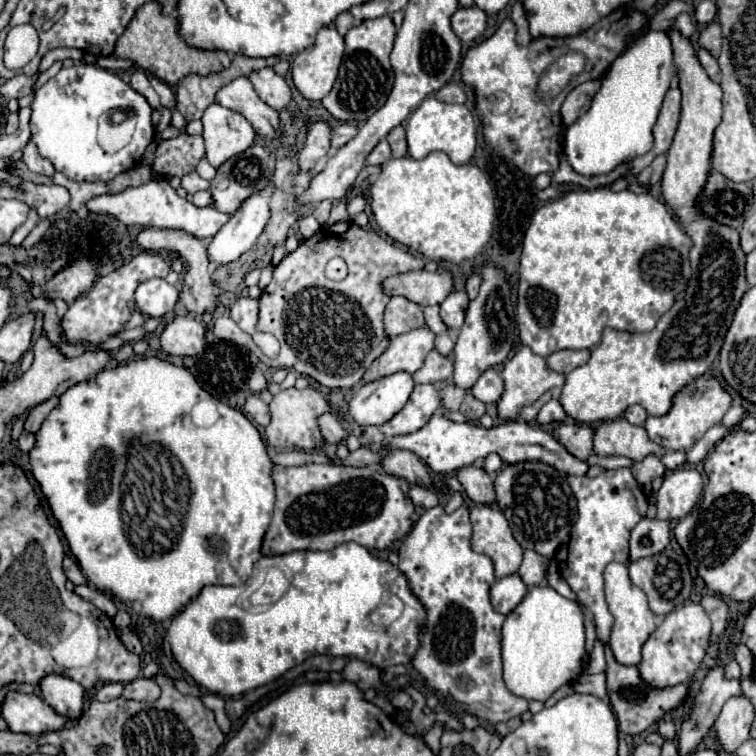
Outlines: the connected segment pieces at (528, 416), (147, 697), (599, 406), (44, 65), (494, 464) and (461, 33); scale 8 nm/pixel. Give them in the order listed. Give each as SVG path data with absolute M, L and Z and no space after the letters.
M548 391L548 393L544 393L536 403L532 403L532 405L528 405L528 407L520 409L520 419L524 419L524 421L532 423L532 421L536 419L536 413L540 411L540 407L542 407L546 401L550 401L550 399L552 399L552 393Z
M138 677L132 683L124 685L124 693L122 697L126 699L136 699L136 701L156 701L160 697L160 689L154 683L154 679L146 679L146 677Z
M670 29L674 61L678 67L682 89L682 117L668 149L668 165L662 177L662 195L672 207L678 223L692 241L690 265L692 277L686 285L684 297L660 317L656 327L648 333L628 333L604 329L602 341L592 349L586 365L576 367L566 375L560 395L564 411L580 423L598 423L620 417L626 407L642 405L648 415L664 415L672 407L672 397L684 385L710 371L724 343L724 333L732 323L740 297L750 289L744 273L744 251L740 249L740 235L712 217L700 213L698 197L708 181L714 129L722 121L722 89L700 67L688 39Z
M52 49L48 51L42 61L40 61L40 67L38 67L38 73L44 73L54 61L64 61L64 59L82 59L82 51L78 49Z
M490 453L490 455L484 459L484 469L488 471L488 475L490 475L490 477L494 477L494 475L500 471L502 463L504 463L504 461L502 461L496 453Z
M476 5L468 7L468 9L460 7L452 15L452 29L464 43L470 43L470 41L484 35L484 31L486 31L486 13L482 9L478 9Z

